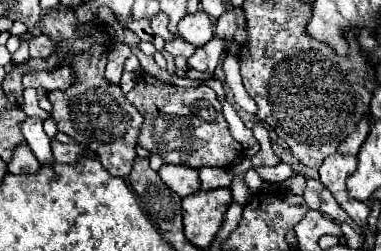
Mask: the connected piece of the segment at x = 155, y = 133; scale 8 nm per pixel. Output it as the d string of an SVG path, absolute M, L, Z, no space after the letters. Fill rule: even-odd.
M141 75L135 87L125 93L129 103L143 115L139 145L163 157L163 163L185 167L231 167L243 157L243 145L229 135L227 121L215 91L207 85L177 87L163 83L151 75Z

